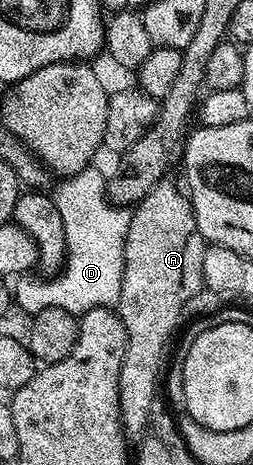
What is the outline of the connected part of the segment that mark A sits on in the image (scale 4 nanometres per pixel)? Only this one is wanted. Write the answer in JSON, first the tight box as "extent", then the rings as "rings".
{"extent":[117,178,205,442],"rings":[[[170,178],[159,180],[147,196],[134,205],[130,215],[117,305],[127,335],[125,358],[121,358],[119,371],[119,417],[124,437],[139,442],[149,432],[150,407],[161,388],[159,371],[165,368],[179,315],[183,307],[205,288],[205,241],[199,233],[191,197]]]}

